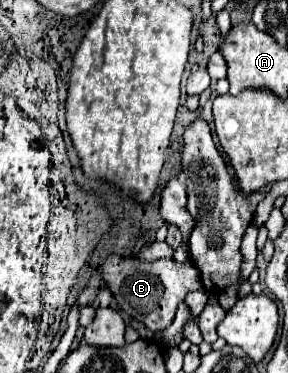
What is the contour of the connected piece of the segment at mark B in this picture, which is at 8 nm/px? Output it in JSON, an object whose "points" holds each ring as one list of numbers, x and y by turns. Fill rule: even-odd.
{"points":[[111,255,103,263,103,279,111,293,115,295,123,313,131,319,141,321,149,331,163,331,173,323,179,303,189,291,201,287,201,275,197,267,189,263,177,263,175,259,157,259,157,261,139,261,135,257,117,257]]}

